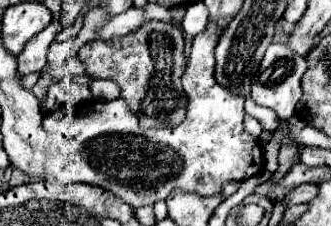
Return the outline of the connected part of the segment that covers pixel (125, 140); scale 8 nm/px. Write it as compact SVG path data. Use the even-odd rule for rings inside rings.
M207 23L205 31L195 35L187 69L181 77L183 89L187 93L187 113L177 127L161 129L141 129L137 117L129 111L123 99L113 101L89 101L79 105L75 111L59 111L43 117L43 129L47 131L47 171L61 183L89 183L103 187L123 199L133 207L153 205L159 199L165 199L171 189L179 187L201 197L221 195L223 185L229 181L245 181L255 177L263 169L261 145L251 137L243 127L243 99L233 97L225 87L215 81L215 47L219 41L221 27L217 23Z

